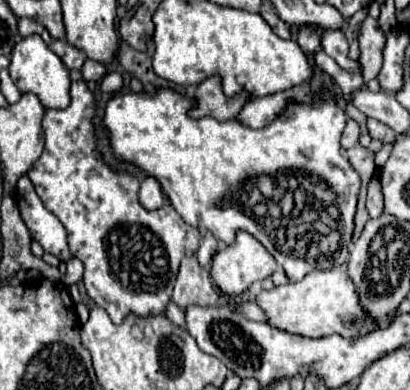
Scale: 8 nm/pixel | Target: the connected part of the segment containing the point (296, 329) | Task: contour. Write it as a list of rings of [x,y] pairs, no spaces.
[[[347,262],[343,266],[333,266],[331,270],[313,270],[299,282],[263,290],[257,296],[257,304],[267,314],[271,326],[305,338],[325,338],[331,334],[361,338],[363,334],[377,330],[377,322],[363,310],[363,306],[359,306],[359,294],[355,294],[355,282],[351,282],[347,274]]]

